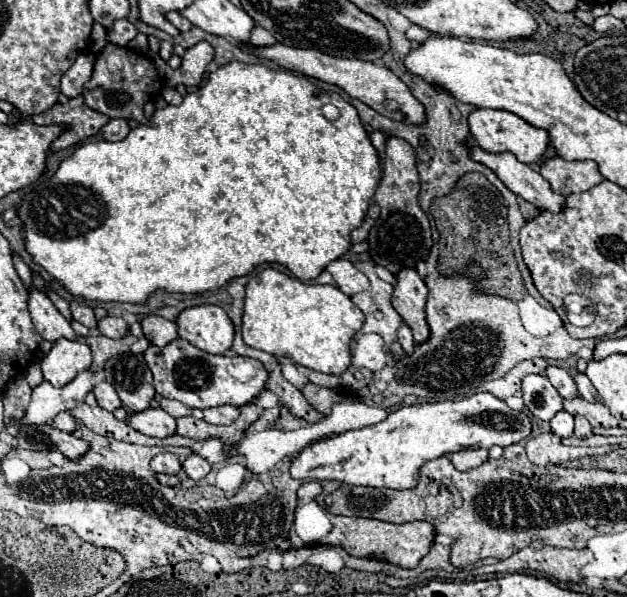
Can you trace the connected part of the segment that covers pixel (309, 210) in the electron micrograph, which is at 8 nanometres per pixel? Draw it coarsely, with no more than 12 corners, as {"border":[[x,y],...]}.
{"border":[[232,62],[16,212],[72,296],[314,280],[382,168]]}

